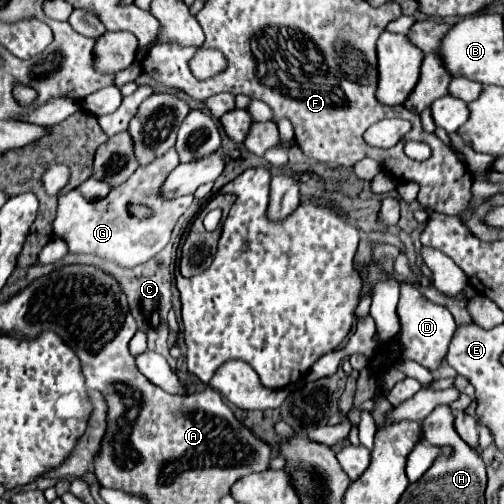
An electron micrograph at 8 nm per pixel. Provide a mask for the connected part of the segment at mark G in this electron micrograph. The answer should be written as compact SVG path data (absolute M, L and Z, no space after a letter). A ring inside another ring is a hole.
M170 148L164 156L152 160L146 166L140 166L124 184L116 186L106 198L86 200L78 190L62 194L58 198L58 216L54 220L54 236L62 238L68 244L70 252L86 252L98 254L102 258L110 258L124 268L132 268L148 262L156 256L170 240L172 228L182 212L190 206L192 194L178 198L164 198L160 194L160 186L168 178L168 172L180 164L176 148ZM142 204L152 210L148 218L138 218L132 214L132 206Z

